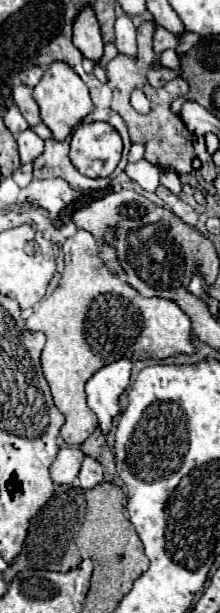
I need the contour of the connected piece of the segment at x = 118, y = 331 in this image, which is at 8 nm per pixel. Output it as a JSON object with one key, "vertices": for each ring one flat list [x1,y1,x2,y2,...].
{"vertices":[[78,231,74,237,64,243,64,259,66,269,62,273,60,285,56,291,46,297,40,307,30,315,26,327,30,331,42,331,46,335,46,345,42,349,42,371,50,385,56,407,64,413,66,423,60,429,62,439,68,445,82,445,96,429,96,415,86,405,84,385,86,381,104,365,120,359,144,361,144,359,166,359,174,355,194,355,196,347,192,343,192,325,190,317,172,301,160,297,142,297,136,289,132,289,118,275,112,275,104,261,100,259,100,247,88,231]]}

